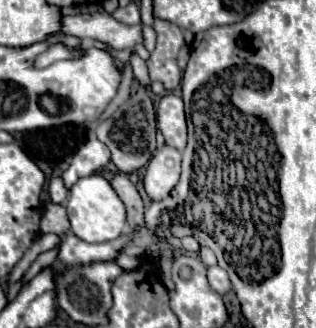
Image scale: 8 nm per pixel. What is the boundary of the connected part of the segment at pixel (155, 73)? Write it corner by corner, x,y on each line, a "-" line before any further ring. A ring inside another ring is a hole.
156,19
154,29
158,33
158,43
148,59
150,79
162,81
166,91
174,91
176,87
180,87
182,81
182,71
176,65
176,55
184,45
182,29
176,23
164,19

